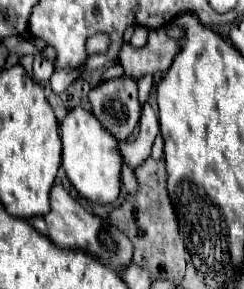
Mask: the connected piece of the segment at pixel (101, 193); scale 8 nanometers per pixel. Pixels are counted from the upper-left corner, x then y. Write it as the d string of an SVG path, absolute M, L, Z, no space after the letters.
M75 107L67 113L61 123L61 141L63 141L63 161L67 179L77 189L77 193L95 203L113 203L119 195L119 177L121 177L121 155L117 139L103 129L99 119L83 109Z

